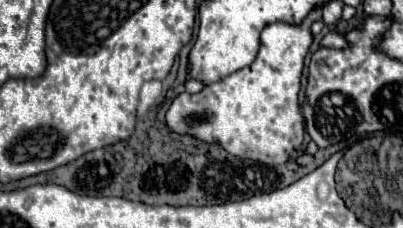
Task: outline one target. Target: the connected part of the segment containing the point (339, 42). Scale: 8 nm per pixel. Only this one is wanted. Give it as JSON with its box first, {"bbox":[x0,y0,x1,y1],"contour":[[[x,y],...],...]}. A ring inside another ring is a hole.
{"bbox":[320,31,348,49],"contour":[[[330,31],[324,35],[324,39],[320,41],[320,47],[334,47],[334,49],[346,49],[348,41],[346,41],[346,33],[338,33],[338,31]]]}

